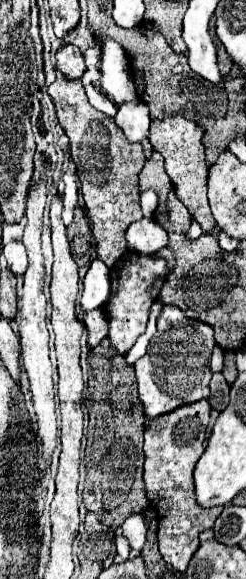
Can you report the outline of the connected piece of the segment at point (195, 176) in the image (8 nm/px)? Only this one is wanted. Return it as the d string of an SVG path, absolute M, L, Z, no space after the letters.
M170 115L170 117L164 117L162 121L152 121L152 127L150 127L150 143L156 151L162 153L166 161L166 173L174 183L174 191L178 199L188 207L188 211L202 225L202 229L210 233L216 227L216 221L210 213L208 199L206 199L208 167L204 163L204 145L200 139L202 139L200 125L184 119L182 115Z

